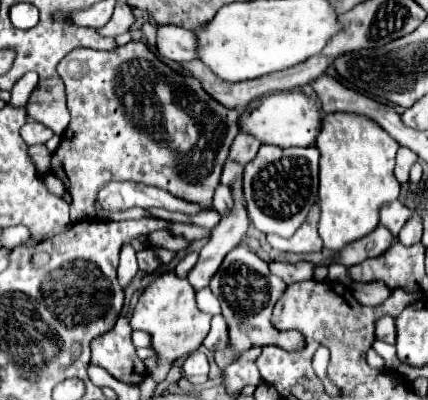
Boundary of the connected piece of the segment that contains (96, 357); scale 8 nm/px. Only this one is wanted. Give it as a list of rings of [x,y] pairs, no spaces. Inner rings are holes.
[[[119,317],[111,331],[107,331],[107,333],[103,333],[103,335],[99,335],[99,337],[95,337],[91,341],[91,363],[107,369],[117,381],[133,383],[133,381],[139,379],[135,375],[135,359],[139,359],[139,357],[135,353],[133,341],[131,341],[131,327],[129,327],[129,319],[127,317]]]

